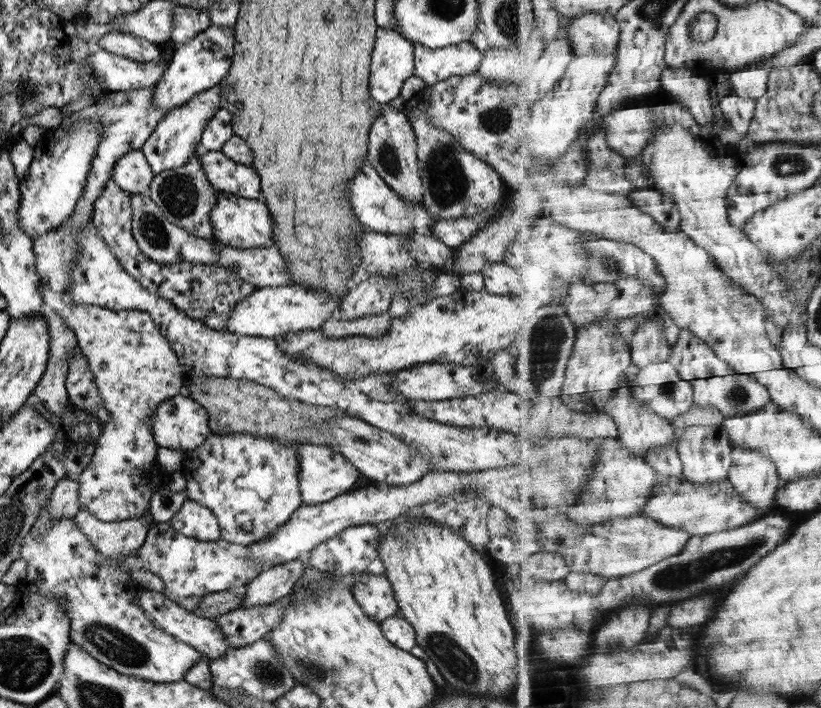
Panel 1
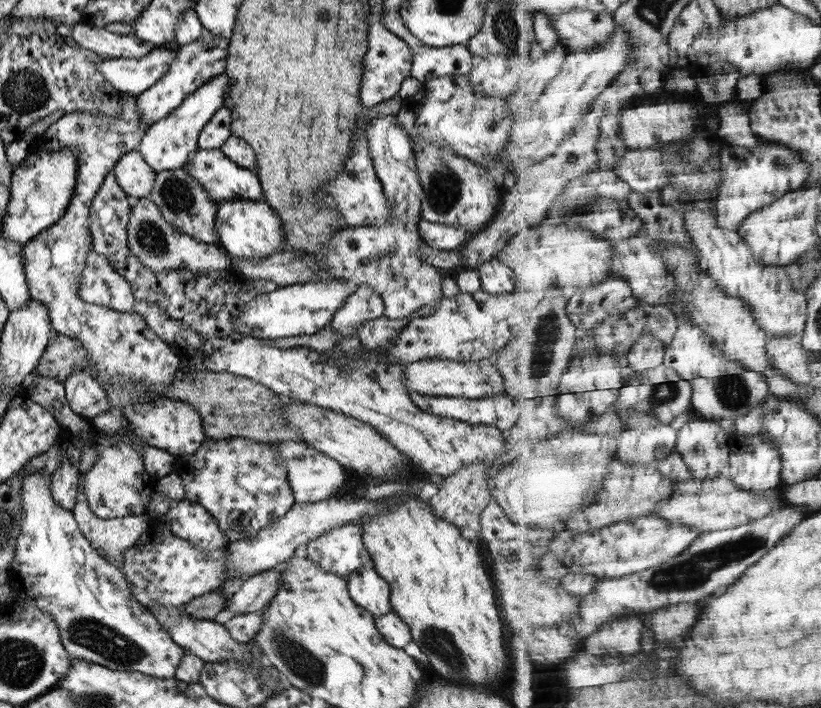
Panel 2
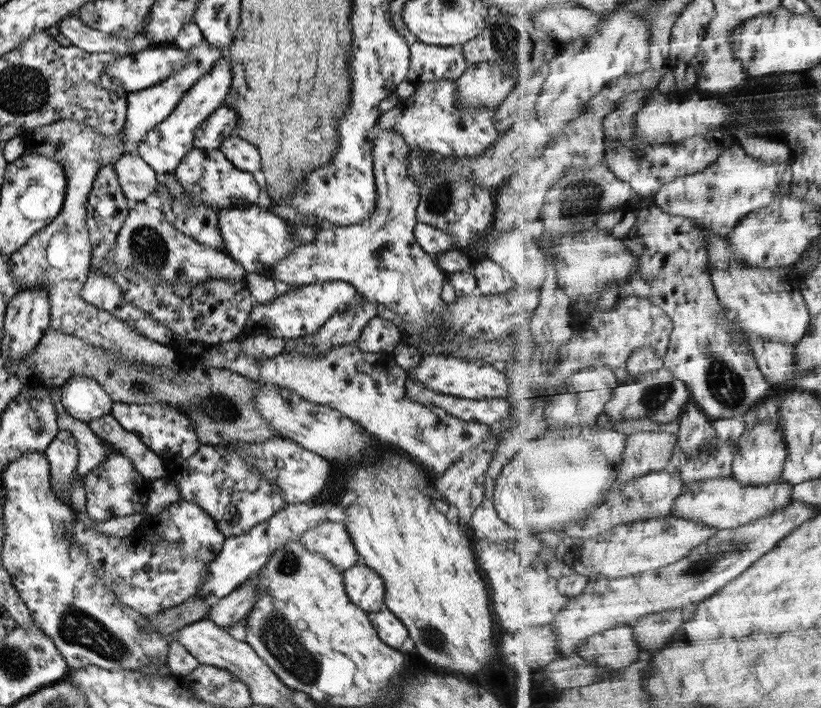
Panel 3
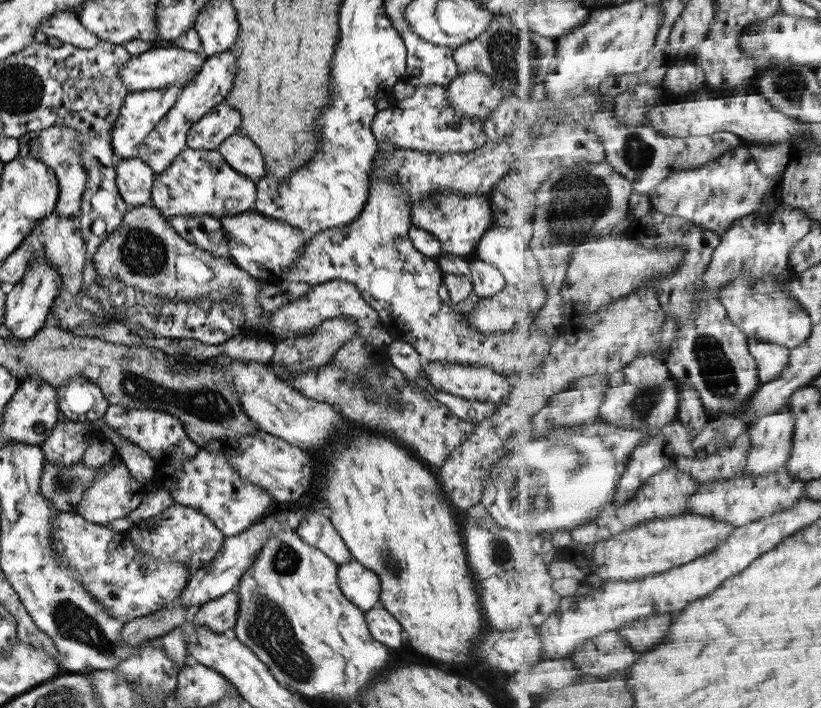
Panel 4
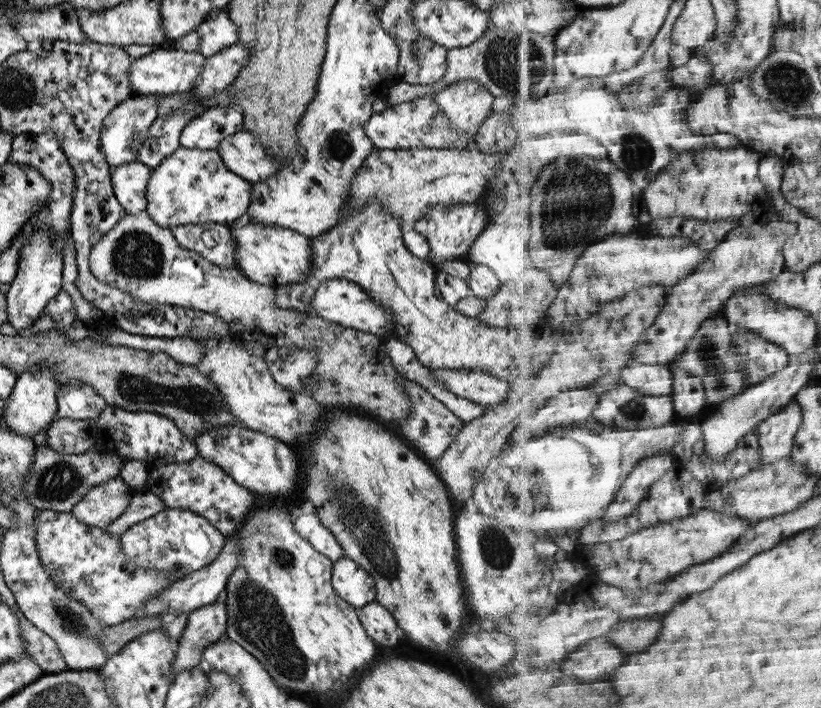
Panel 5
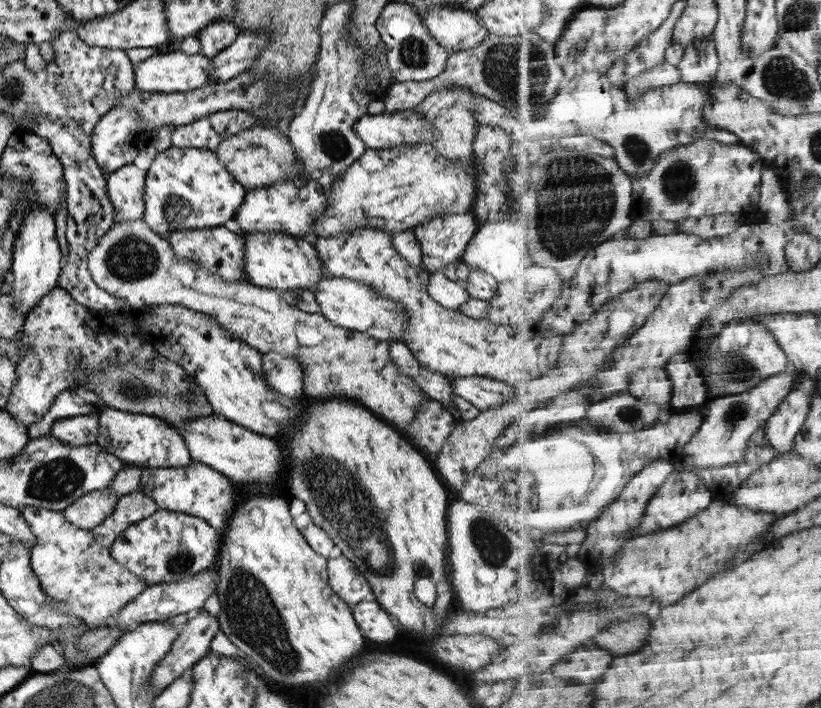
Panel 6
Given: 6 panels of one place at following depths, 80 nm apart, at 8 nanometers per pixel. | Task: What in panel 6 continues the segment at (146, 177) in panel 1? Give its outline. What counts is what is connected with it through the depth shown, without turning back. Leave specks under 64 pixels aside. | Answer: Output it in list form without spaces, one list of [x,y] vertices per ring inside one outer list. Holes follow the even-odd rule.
[[[129,163],[105,176],[107,196],[115,210],[114,224],[142,218],[145,175],[145,170]]]

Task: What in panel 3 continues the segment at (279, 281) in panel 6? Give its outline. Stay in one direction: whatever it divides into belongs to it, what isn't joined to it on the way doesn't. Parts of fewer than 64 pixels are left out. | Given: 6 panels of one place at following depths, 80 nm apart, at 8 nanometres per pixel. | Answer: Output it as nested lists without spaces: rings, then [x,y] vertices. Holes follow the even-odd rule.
[[[256,204],[225,206],[217,212],[218,227],[224,242],[223,252],[240,264],[246,273],[272,278],[271,267],[294,250],[294,238],[281,212]]]

